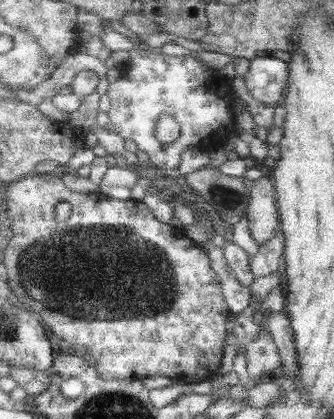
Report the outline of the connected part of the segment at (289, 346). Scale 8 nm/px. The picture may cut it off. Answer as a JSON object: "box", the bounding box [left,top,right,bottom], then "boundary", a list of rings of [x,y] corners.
{"box":[263,311,301,377],"boundary":[[[285,311],[265,317],[263,331],[272,333],[273,339],[282,350],[283,367],[279,373],[285,377],[297,377],[301,365],[298,360],[295,329],[289,314]]]}

